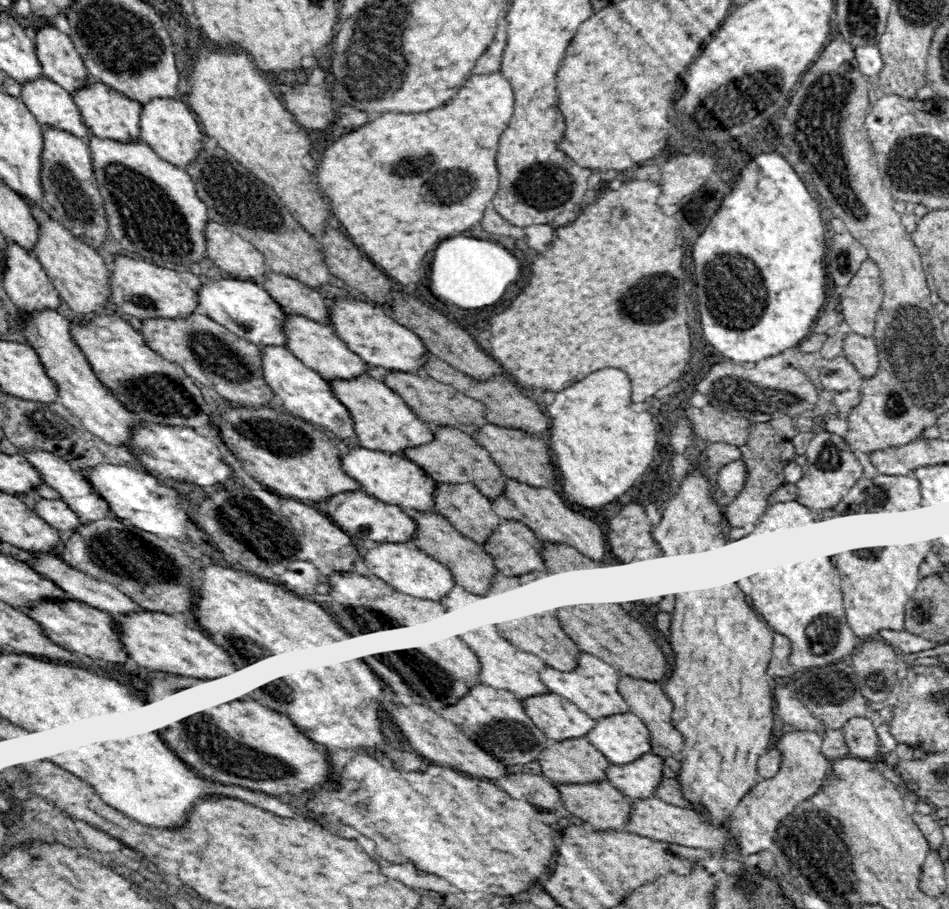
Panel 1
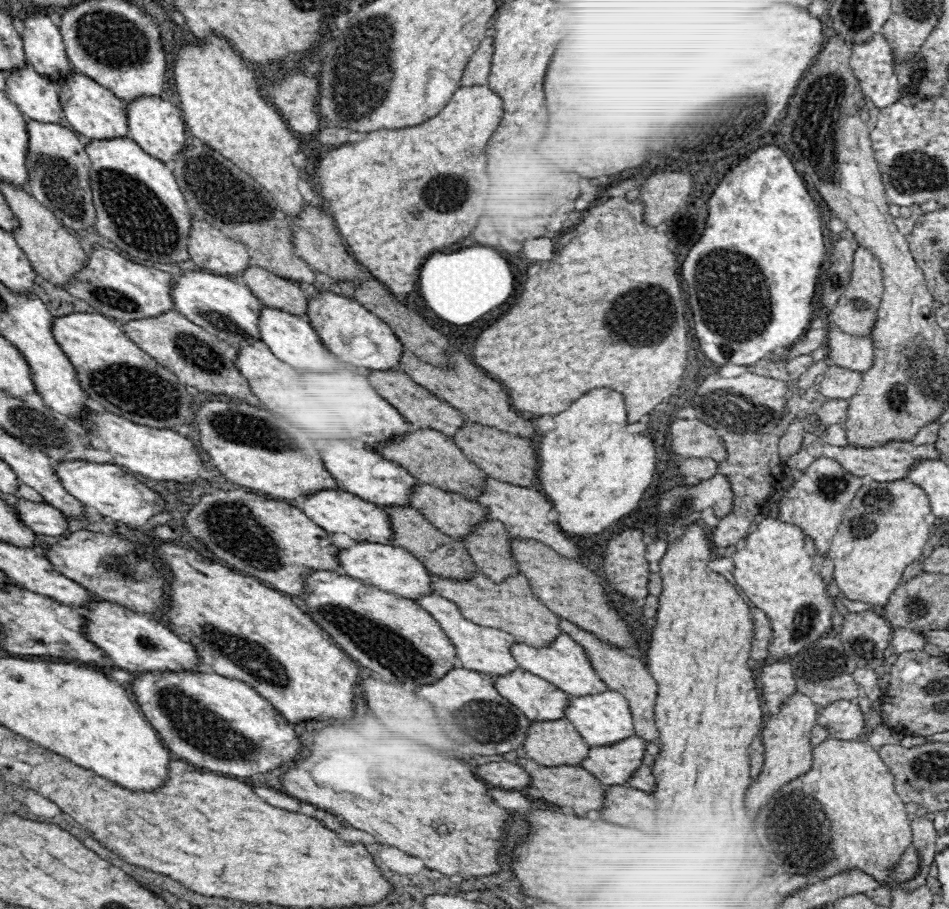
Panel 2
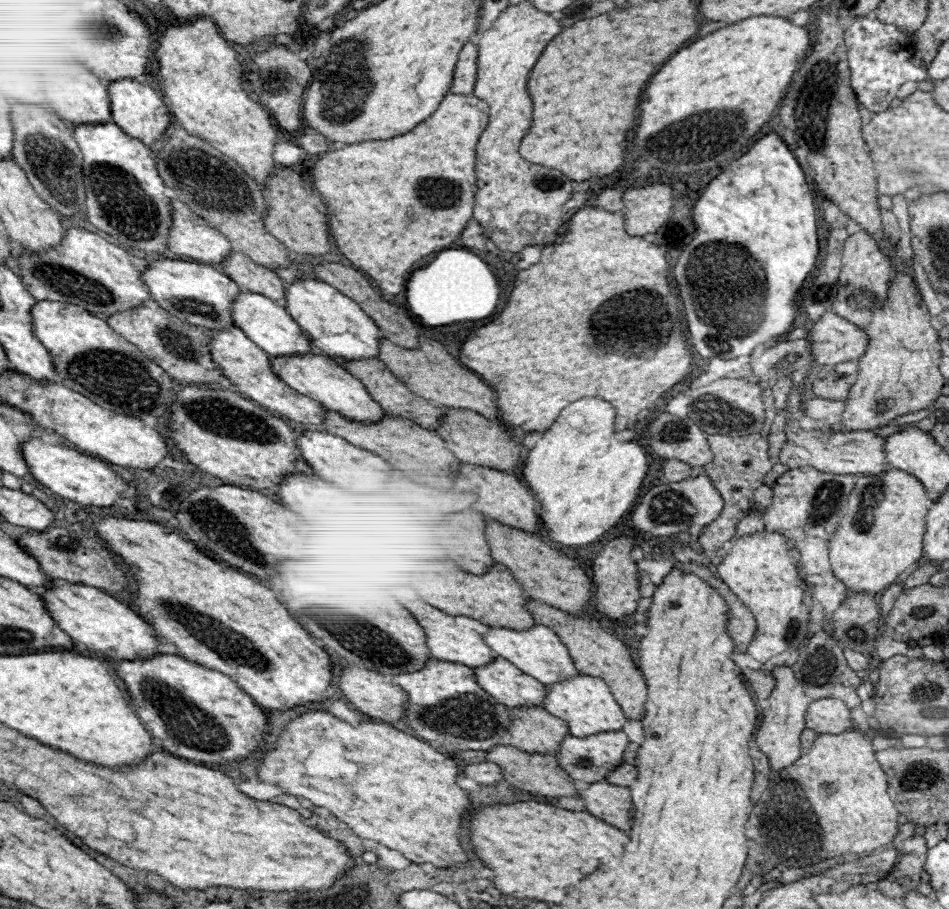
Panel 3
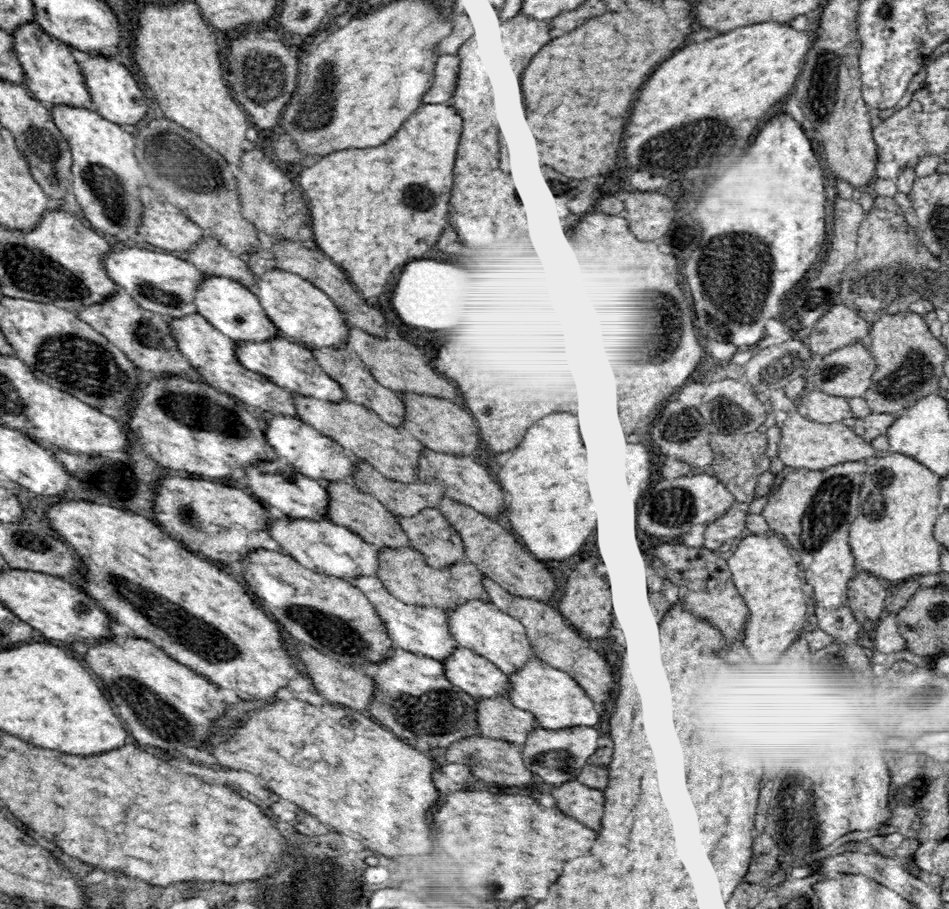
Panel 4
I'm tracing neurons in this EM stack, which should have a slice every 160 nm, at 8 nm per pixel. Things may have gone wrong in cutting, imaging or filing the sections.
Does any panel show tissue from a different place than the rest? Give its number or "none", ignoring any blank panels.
none

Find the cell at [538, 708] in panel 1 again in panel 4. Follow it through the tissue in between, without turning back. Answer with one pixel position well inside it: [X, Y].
[478, 677]

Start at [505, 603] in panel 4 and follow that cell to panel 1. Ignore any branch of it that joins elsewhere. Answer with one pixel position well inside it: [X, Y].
[645, 699]

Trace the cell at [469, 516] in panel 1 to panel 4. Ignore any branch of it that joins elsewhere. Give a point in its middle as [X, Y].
[404, 499]

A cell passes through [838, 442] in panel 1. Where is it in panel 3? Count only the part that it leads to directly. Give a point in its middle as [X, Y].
[807, 505]

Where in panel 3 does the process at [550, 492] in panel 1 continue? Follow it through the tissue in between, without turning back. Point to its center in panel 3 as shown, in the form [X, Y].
[499, 494]

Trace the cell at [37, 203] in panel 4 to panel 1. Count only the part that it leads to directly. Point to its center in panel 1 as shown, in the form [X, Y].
[79, 274]

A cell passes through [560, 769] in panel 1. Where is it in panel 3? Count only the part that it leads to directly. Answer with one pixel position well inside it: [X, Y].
[532, 729]

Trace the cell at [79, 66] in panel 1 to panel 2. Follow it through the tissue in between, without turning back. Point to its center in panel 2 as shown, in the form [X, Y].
[44, 47]

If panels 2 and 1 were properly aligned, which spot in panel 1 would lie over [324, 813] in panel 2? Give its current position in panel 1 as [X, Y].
[327, 825]

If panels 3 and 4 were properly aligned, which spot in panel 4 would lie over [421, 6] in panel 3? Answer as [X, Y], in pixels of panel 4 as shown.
[411, 9]

